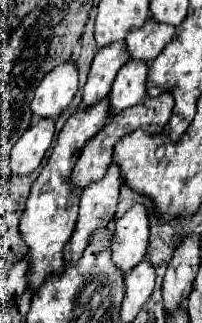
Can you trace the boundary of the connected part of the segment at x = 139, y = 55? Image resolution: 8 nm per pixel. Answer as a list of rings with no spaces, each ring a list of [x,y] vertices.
[[[146,22],[142,30],[134,30],[134,34],[126,38],[130,60],[150,64],[164,50],[164,46],[172,40],[172,36],[174,36],[174,26]]]

